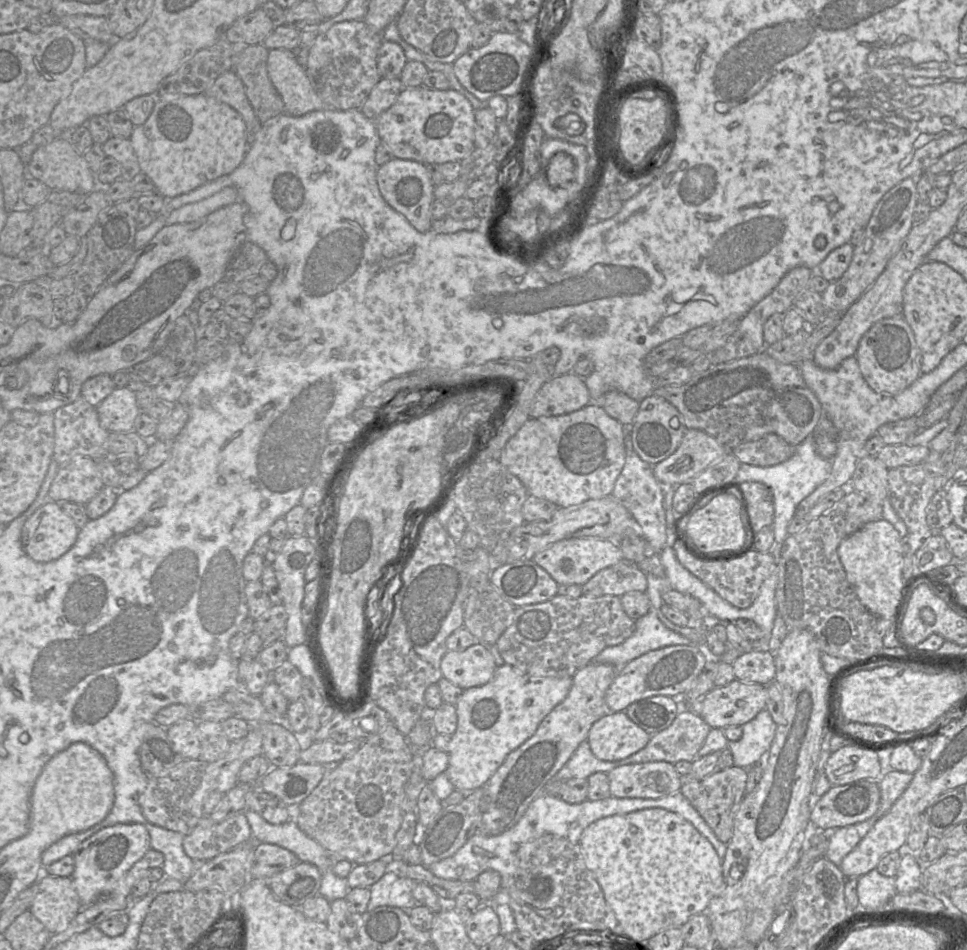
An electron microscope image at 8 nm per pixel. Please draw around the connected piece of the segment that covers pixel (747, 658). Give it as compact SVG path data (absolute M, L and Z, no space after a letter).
M754 650L742 653L732 667L737 680L768 685L775 680L775 653Z

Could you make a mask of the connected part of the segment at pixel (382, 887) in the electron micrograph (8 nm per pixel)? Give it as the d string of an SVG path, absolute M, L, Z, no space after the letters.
M386 871L379 881L369 887L371 897L367 911L380 906L392 906L404 910L421 906L422 904L412 896L412 890L417 884L416 880Z

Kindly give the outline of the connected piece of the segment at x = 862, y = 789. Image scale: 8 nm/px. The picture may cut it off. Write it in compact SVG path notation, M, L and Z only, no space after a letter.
M862 779L842 786L832 786L814 803L810 821L813 827L824 832L831 832L838 828L866 821L875 816L879 810L880 800L881 791L877 779Z

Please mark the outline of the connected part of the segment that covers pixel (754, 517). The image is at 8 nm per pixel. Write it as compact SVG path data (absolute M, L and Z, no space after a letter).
M747 481L737 486L746 534L756 534L763 527L771 527L774 502L771 490L760 482Z

